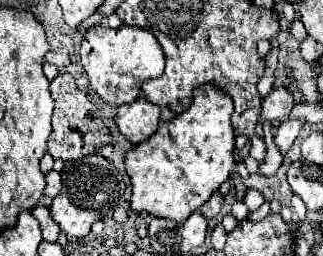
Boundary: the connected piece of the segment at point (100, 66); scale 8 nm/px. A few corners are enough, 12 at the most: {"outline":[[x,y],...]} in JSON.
{"outline":[[92,26],[80,42],[90,88],[112,106],[140,98],[164,54],[154,34]]}

